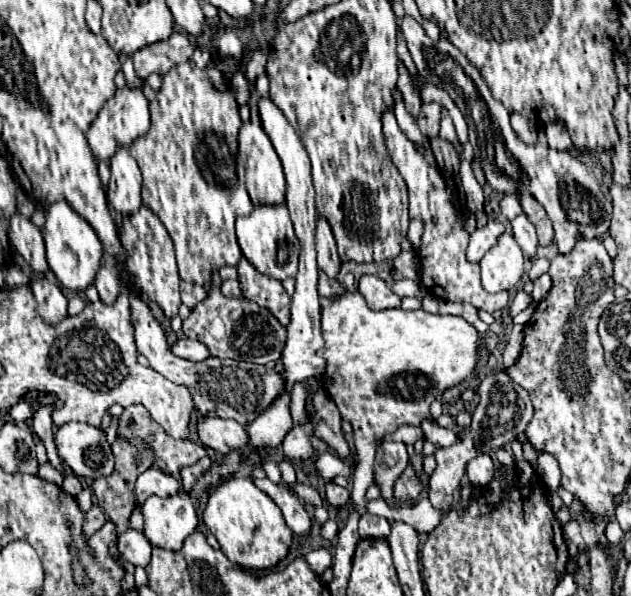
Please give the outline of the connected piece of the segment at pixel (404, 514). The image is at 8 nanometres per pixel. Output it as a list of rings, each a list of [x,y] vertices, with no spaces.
[[[380,497],[376,501],[368,501],[368,513],[386,517],[388,521],[404,521],[422,533],[430,533],[442,519],[440,509],[434,509],[426,497],[422,497],[416,505],[410,507],[386,505],[386,501]]]

